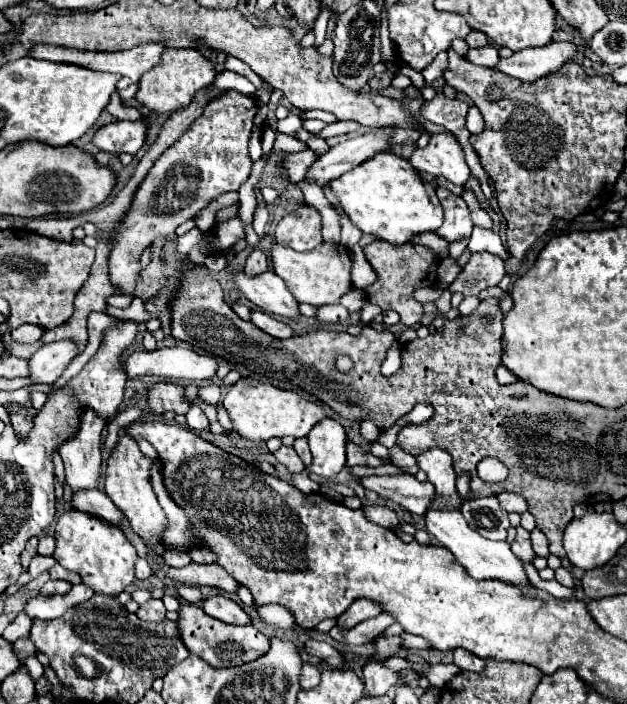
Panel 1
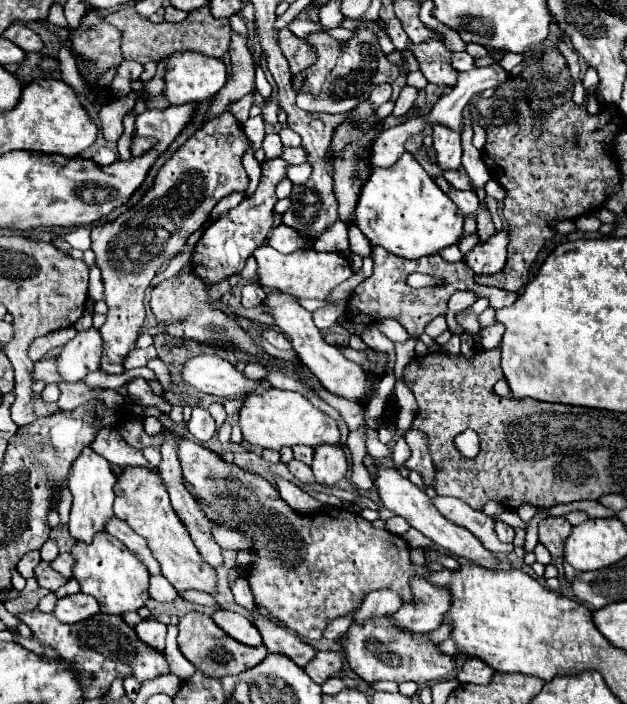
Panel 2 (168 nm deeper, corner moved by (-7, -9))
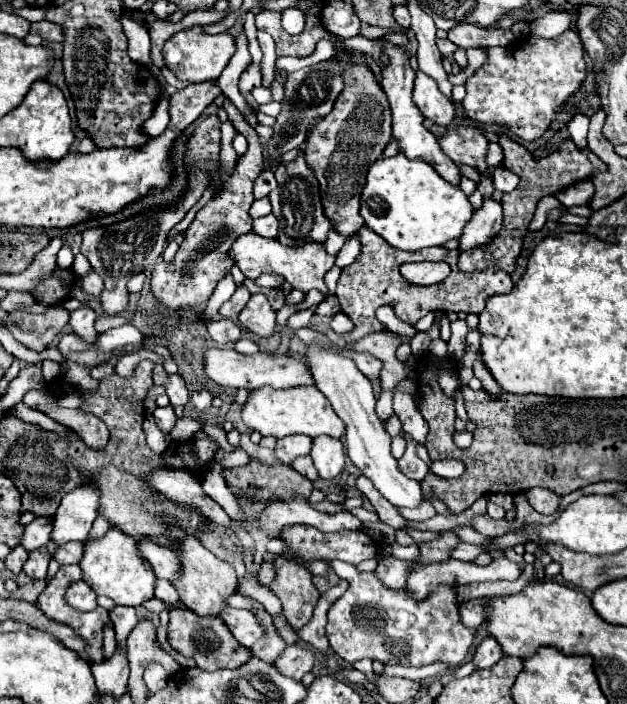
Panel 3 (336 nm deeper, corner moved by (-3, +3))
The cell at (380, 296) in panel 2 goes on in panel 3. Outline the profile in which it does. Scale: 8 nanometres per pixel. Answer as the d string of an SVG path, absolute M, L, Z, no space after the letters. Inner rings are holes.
M363 226L359 230L359 240L361 240L361 252L351 266L343 268L337 290L335 290L335 296L341 304L341 310L355 324L353 332L341 334L347 344L355 344L363 336L367 336L371 332L377 332L379 326L377 326L375 310L379 306L385 306L385 304L391 306L399 320L415 326L419 318L423 318L427 312L435 312L435 310L479 314L483 310L483 304L485 304L487 296L507 294L513 288L511 276L507 272L503 272L501 268L485 268L485 270L473 272L473 274L461 272L457 268L457 258L459 258L457 250L425 248L423 252L399 252L397 248L391 248L381 236L375 236L375 232L371 232L367 226ZM421 260L443 260L451 266L451 274L439 284L415 286L401 276L399 266L405 264L405 262L421 262Z

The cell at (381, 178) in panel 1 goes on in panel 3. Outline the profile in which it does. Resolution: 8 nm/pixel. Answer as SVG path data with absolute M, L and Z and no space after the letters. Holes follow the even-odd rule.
M397 154L393 158L379 158L369 168L367 184L361 192L361 216L365 224L393 248L415 252L459 238L473 216L473 206L465 192L443 180L431 164Z

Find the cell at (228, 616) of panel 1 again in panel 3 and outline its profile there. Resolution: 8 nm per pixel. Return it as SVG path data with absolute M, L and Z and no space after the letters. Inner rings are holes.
M227 606L223 610L223 622L227 624L235 640L245 648L251 648L259 638L265 636L263 622L257 616L253 616L249 610L237 610Z

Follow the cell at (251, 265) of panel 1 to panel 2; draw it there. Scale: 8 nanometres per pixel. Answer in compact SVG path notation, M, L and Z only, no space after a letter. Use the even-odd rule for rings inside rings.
M257 280L245 284L245 288L243 288L243 306L245 308L259 306L263 302L263 296L265 296L265 290Z

